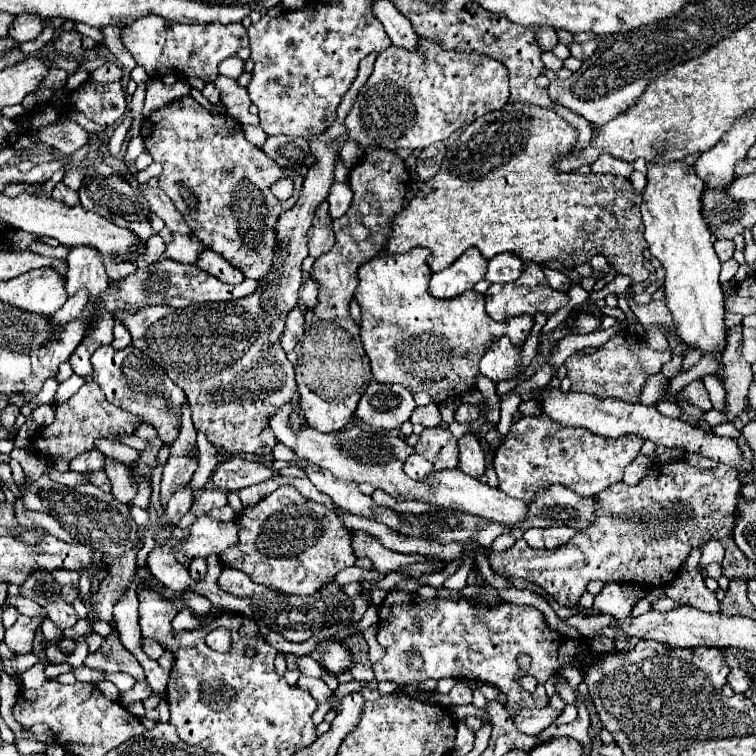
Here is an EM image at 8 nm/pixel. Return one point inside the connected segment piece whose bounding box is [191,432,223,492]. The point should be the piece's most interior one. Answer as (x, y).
(209, 457)

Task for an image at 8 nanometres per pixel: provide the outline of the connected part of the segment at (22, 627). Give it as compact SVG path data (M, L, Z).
M19 614L17 622L5 630L5 644L17 652L17 654L27 654L33 650L33 638L35 638L35 628L37 624L41 622L43 618L35 616L35 618L29 618L29 616L23 616Z

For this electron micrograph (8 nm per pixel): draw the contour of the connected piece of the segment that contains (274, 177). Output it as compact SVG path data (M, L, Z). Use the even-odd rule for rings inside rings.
M183 96L175 102L169 102L159 110L155 110L151 116L147 116L141 126L141 136L147 152L153 156L155 162L163 166L163 172L159 176L159 188L173 200L175 208L183 214L193 234L209 250L221 254L225 260L229 260L231 266L241 270L245 278L255 278L255 280L263 278L269 272L269 266L273 260L277 218L283 210L289 210L297 202L303 178L291 168L281 168L267 154L263 154L261 148L249 144L243 134L243 126L235 118L227 114L209 112L193 96ZM285 176L295 180L295 194L289 200L277 200L271 194L271 184ZM179 186L185 186L195 196L193 208L189 208L187 200L181 196Z

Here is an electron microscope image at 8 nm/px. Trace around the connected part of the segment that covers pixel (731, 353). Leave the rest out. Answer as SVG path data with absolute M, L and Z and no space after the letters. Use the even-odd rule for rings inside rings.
M735 326L727 332L727 348L723 352L721 360L721 380L727 392L727 420L737 422L737 416L741 412L749 412L747 404L747 390L753 380L751 364L745 362L741 356L743 346L743 332L741 326Z

